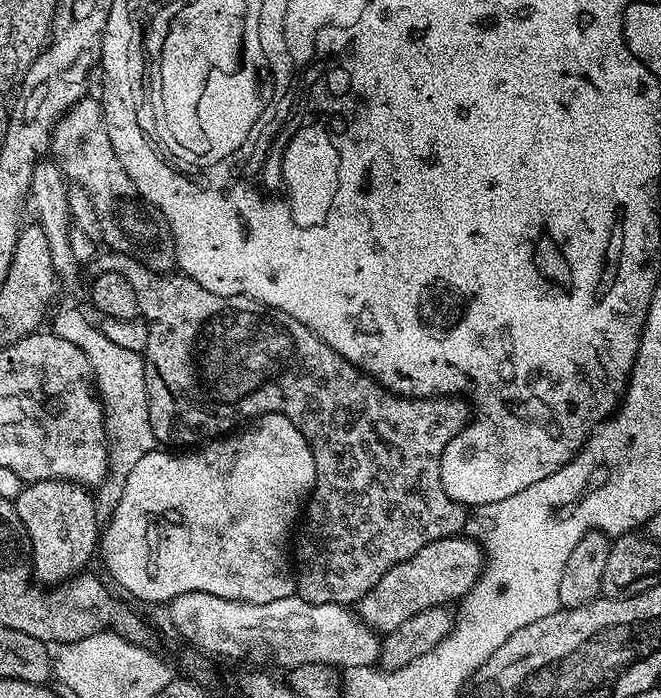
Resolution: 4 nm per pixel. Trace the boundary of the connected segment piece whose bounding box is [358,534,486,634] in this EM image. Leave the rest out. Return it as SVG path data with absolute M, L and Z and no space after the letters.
M460 534L430 542L418 554L382 574L379 582L359 600L358 619L373 632L383 634L402 626L406 618L414 618L422 610L451 605L451 600L459 601L475 586L484 570L485 559L484 549L475 540Z

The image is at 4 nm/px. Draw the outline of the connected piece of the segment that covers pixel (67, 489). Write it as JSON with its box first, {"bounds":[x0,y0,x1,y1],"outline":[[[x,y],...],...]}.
{"bounds":[14,480,102,585],"outline":[[[37,480],[21,487],[14,507],[30,541],[30,564],[41,585],[63,584],[83,573],[92,556],[94,560],[102,531],[101,521],[96,521],[96,505],[89,489],[74,480]]]}

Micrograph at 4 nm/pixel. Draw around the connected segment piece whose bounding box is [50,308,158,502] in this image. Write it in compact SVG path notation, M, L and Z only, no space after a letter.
M64 308L56 317L52 316L50 328L66 338L66 342L74 342L74 346L81 348L92 367L94 387L104 405L104 429L108 432L108 471L94 494L97 499L108 498L108 501L114 502L122 496L122 486L130 470L134 470L137 462L146 458L146 454L154 451L158 444L150 426L143 355L110 342L99 327L95 323L92 325L76 308Z

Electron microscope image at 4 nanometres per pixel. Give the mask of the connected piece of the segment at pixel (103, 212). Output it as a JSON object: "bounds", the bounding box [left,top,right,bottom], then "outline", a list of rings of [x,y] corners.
{"bounds":[50,99,176,273],"outline":[[[92,99],[79,100],[61,120],[57,120],[56,128],[52,131],[50,156],[56,159],[55,167],[65,177],[68,175],[72,184],[82,186],[82,190],[90,194],[90,202],[94,202],[94,214],[98,214],[100,240],[108,243],[105,245],[111,251],[132,256],[135,260],[144,263],[147,268],[154,269],[155,272],[171,273],[176,268],[176,243],[172,240],[170,226],[166,218],[155,208],[144,203],[134,182],[130,182],[130,174],[122,170],[122,162],[118,162],[118,154],[114,154],[114,146],[110,146],[110,134],[106,130],[101,101]]]}

